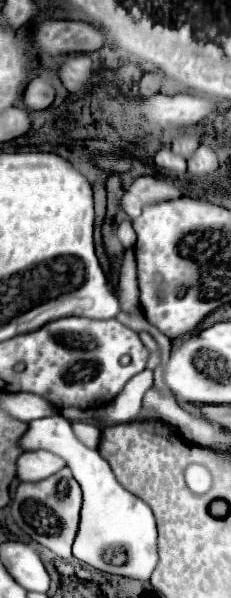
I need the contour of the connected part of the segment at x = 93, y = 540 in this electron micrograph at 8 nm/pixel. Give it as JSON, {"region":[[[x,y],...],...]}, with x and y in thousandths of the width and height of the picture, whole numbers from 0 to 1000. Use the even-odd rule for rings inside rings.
{"region":[[[260,692],[139,702],[121,709],[113,726],[87,732],[87,749],[95,753],[208,753],[260,763],[286,773],[286,779],[303,779],[312,796],[329,799],[329,806],[346,809],[364,823],[346,880],[338,880],[338,893],[312,913],[320,930],[416,953],[641,973],[684,940],[667,860],[632,839],[615,839],[597,829],[580,829],[571,823],[554,823],[545,816],[511,809],[476,776],[424,759],[424,753],[372,749],[320,729],[303,706]],[[468,920],[537,923],[545,940],[450,940],[450,930]]]}

